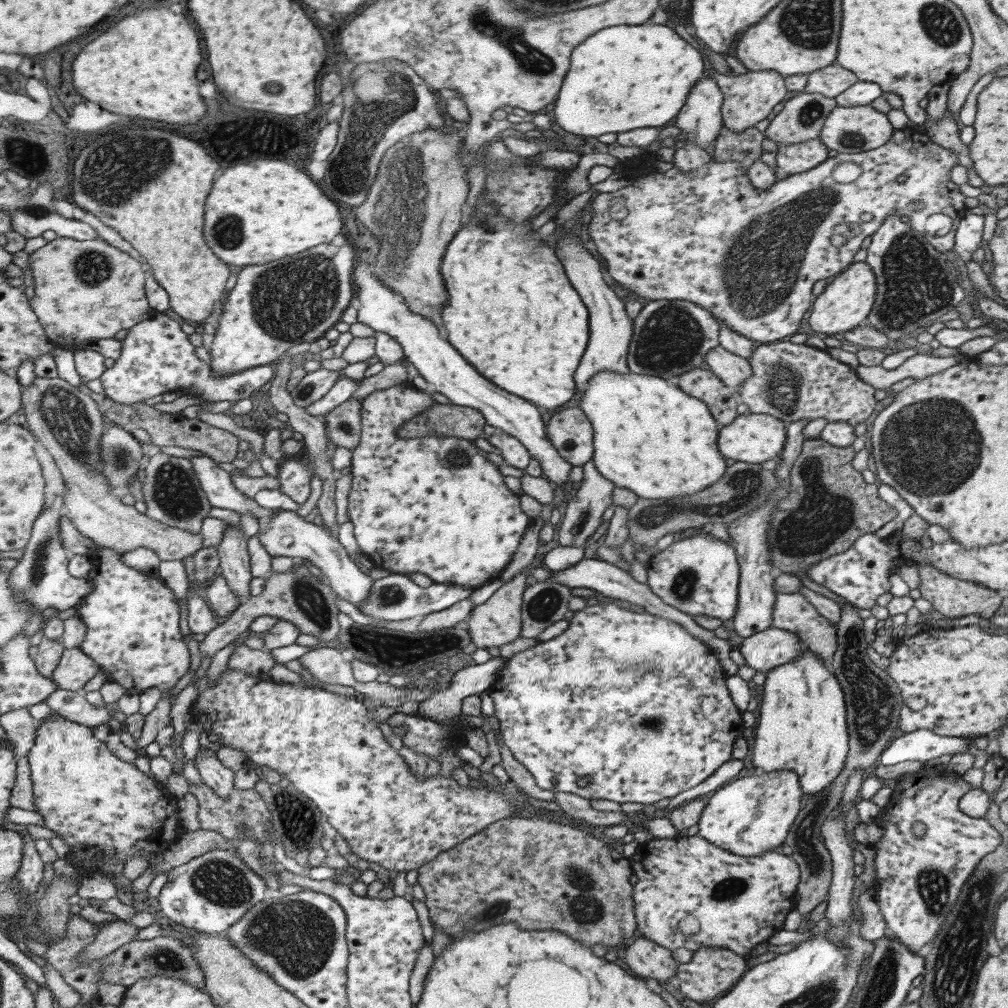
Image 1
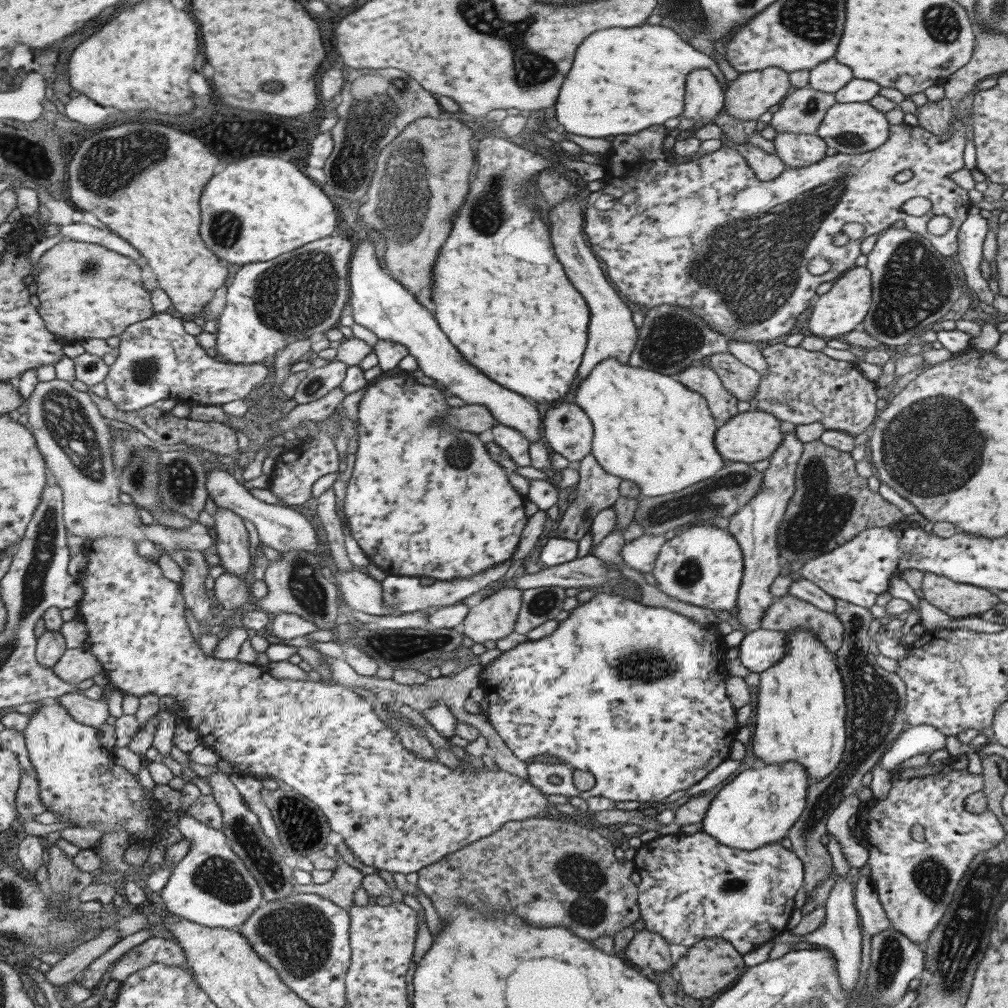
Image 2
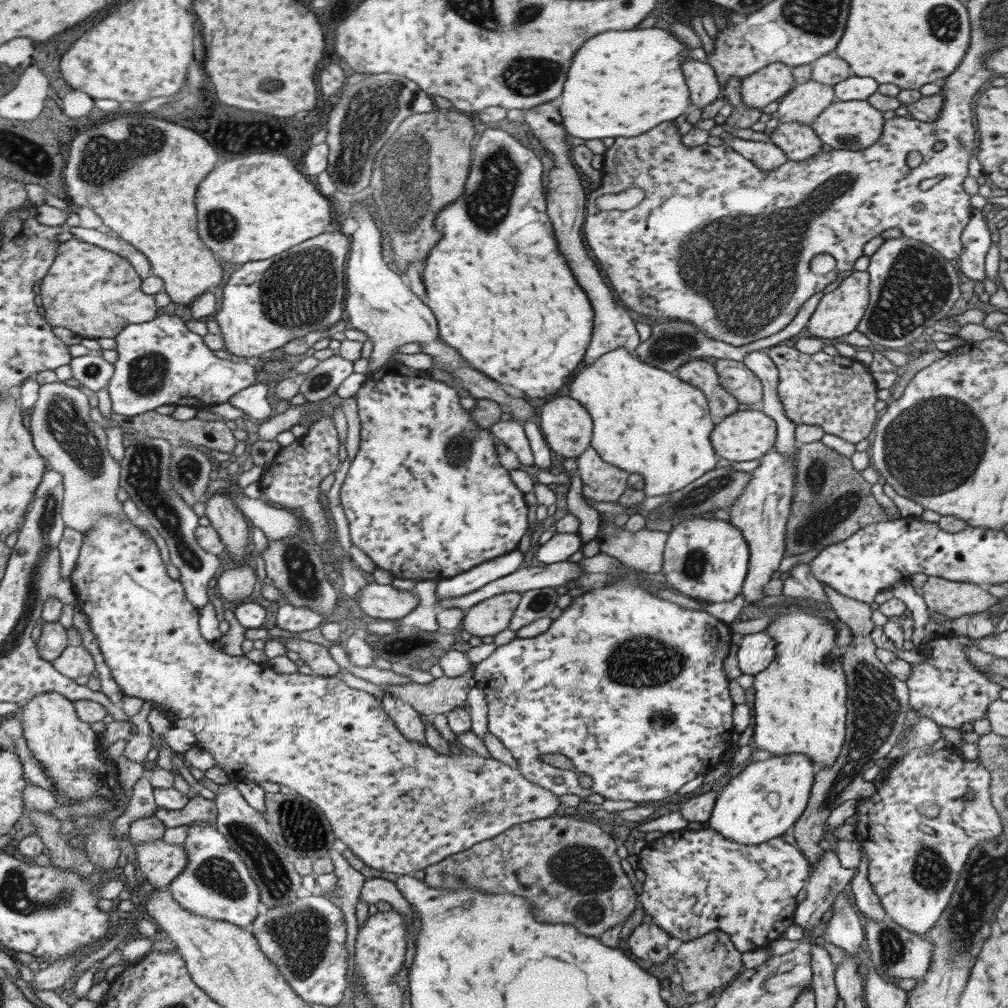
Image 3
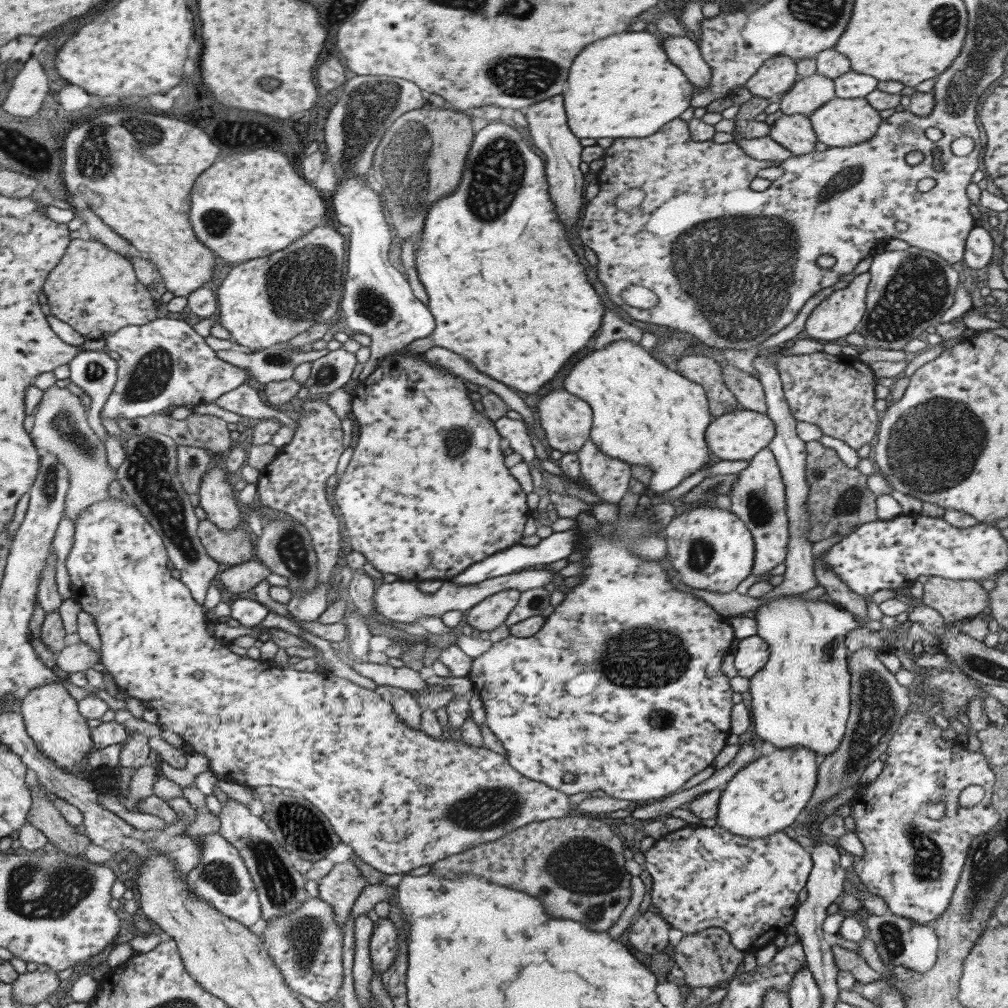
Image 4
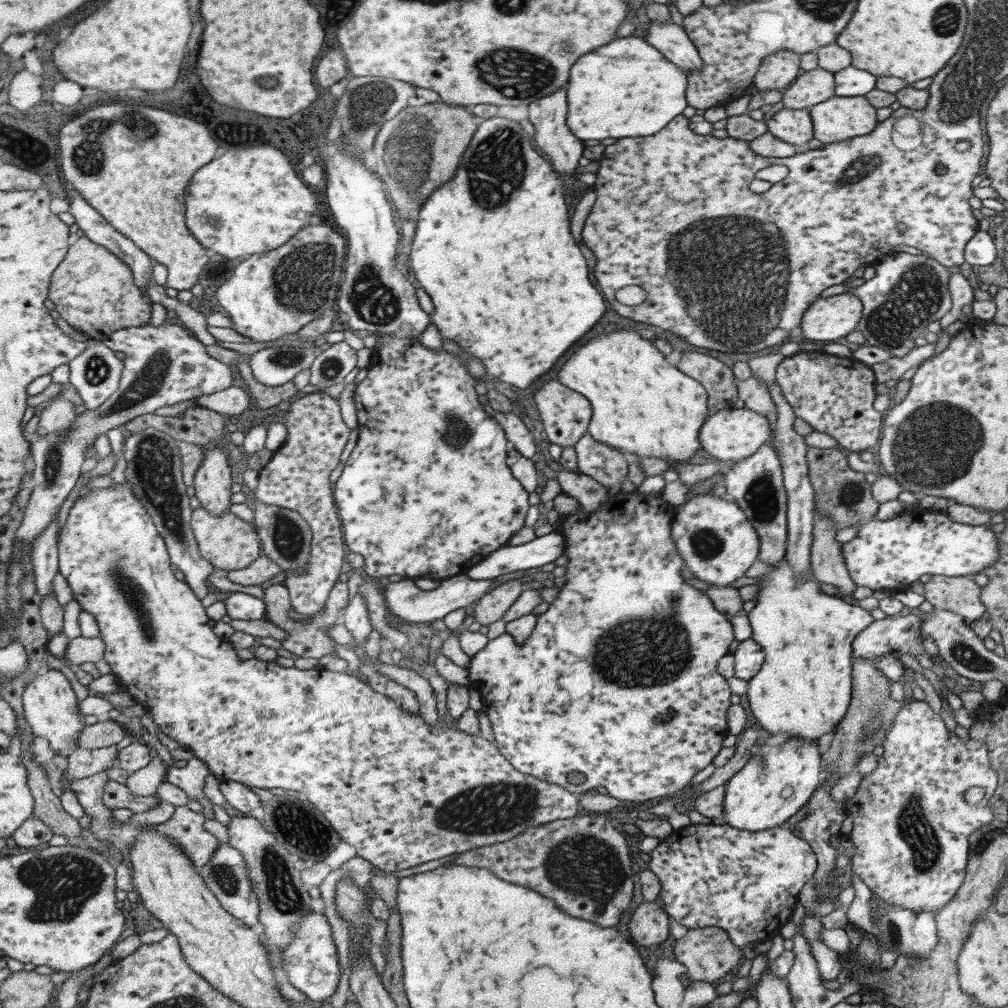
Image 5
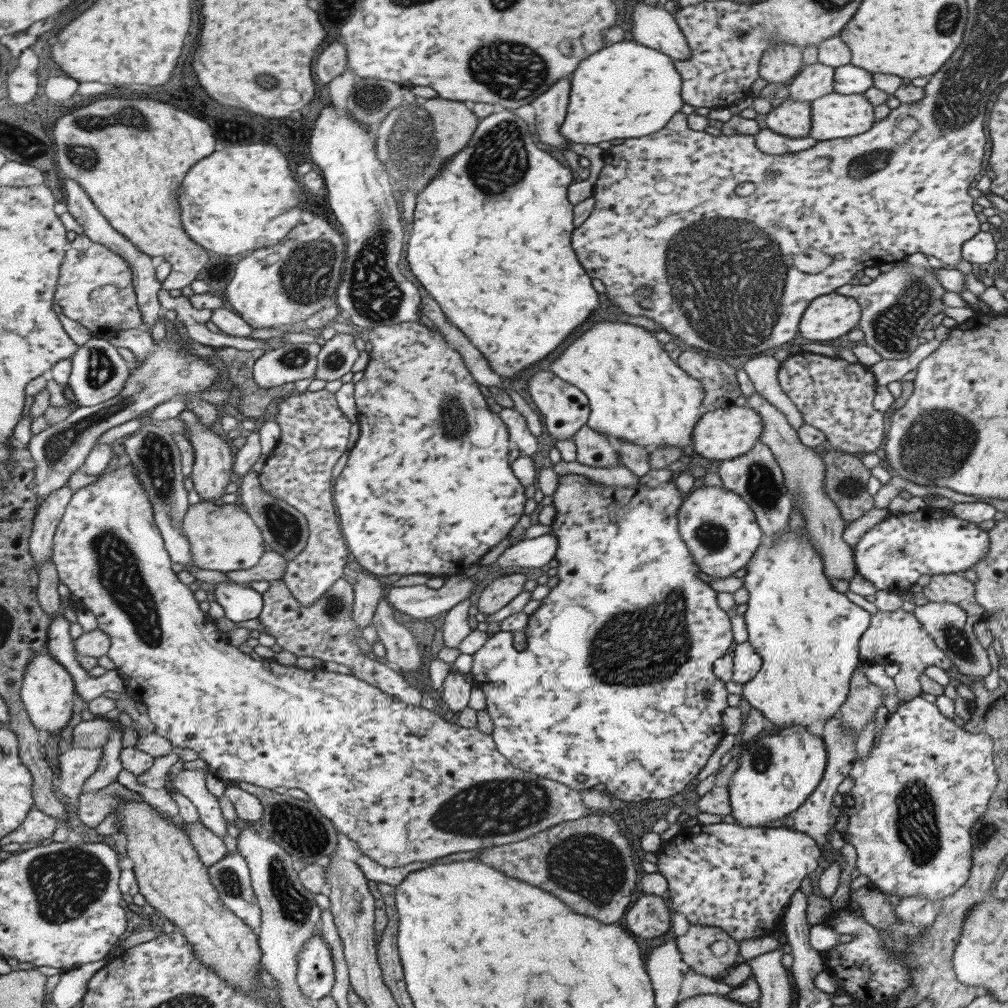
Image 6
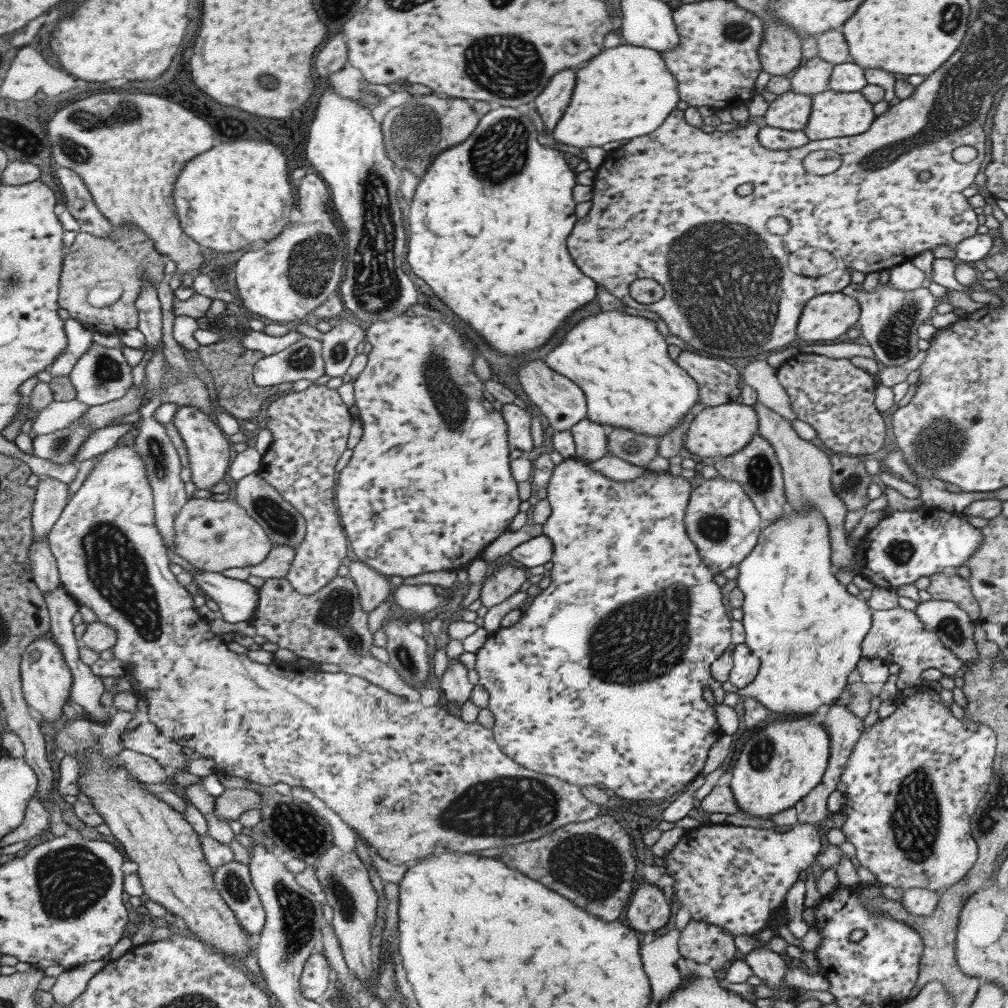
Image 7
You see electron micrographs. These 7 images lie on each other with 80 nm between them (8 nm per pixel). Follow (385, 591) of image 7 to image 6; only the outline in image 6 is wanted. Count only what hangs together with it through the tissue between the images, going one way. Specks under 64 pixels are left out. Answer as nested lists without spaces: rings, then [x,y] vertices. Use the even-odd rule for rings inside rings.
[[[351,573],[355,580],[353,590],[353,608],[351,608],[351,619],[358,630],[362,630],[372,621],[377,603],[383,600],[385,594],[384,585],[379,577],[369,573]]]

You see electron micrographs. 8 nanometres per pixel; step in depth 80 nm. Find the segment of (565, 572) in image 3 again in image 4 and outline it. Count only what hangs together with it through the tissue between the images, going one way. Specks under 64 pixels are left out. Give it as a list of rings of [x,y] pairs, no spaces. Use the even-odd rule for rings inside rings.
[[[529,568],[523,571],[505,574],[504,576],[487,578],[483,582],[479,582],[479,584],[455,585],[455,583],[451,583],[450,581],[443,581],[441,587],[432,595],[422,594],[417,590],[415,582],[411,581],[397,580],[391,582],[391,584],[378,582],[377,588],[373,592],[373,607],[375,607],[377,618],[384,621],[394,621],[400,626],[403,626],[421,620],[421,618],[427,618],[427,616],[440,618],[449,610],[460,612],[470,610],[475,604],[487,598],[487,596],[503,590],[513,589],[521,593],[525,590],[541,588],[551,583],[551,578],[553,578],[555,573],[548,569],[535,570]]]

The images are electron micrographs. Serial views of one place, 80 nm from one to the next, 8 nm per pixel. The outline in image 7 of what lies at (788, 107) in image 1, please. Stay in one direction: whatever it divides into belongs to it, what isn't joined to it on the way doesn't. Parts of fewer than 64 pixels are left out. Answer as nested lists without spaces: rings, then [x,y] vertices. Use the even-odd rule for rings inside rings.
[[[818,56],[807,58],[803,65],[799,65],[789,79],[790,90],[813,97],[828,89],[829,77],[834,67]]]

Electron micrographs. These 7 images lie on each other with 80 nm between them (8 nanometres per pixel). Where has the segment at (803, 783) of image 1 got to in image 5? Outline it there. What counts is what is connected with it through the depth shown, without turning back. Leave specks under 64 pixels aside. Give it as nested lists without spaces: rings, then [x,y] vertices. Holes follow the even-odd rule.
[[[783,557],[781,560],[774,562],[771,566],[773,570],[769,574],[759,577],[760,583],[757,584],[759,593],[755,596],[756,603],[752,610],[749,610],[746,618],[749,621],[751,627],[751,640],[759,646],[761,652],[764,655],[764,661],[761,663],[761,668],[747,681],[747,690],[745,695],[749,703],[749,709],[751,709],[751,716],[755,718],[759,726],[762,726],[763,730],[766,730],[771,734],[787,734],[787,738],[802,738],[803,740],[815,740],[818,743],[818,739],[825,735],[831,735],[834,728],[843,719],[843,715],[847,711],[847,705],[850,701],[850,668],[851,668],[851,642],[855,640],[855,636],[859,632],[862,632],[863,628],[869,626],[873,622],[873,618],[869,615],[872,609],[876,609],[878,602],[872,596],[864,598],[858,601],[858,605],[853,605],[849,601],[839,598],[837,595],[827,595],[820,591],[819,581],[815,581],[813,572],[809,570],[807,577],[797,578],[791,571],[790,564],[786,563],[786,558]]]

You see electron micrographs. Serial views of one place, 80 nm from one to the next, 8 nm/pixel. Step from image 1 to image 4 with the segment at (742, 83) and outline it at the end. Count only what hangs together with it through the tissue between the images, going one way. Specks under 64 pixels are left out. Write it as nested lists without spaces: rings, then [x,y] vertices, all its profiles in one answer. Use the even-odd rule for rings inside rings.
[[[784,55],[769,58],[746,80],[744,87],[753,97],[778,99],[795,82],[795,63]]]

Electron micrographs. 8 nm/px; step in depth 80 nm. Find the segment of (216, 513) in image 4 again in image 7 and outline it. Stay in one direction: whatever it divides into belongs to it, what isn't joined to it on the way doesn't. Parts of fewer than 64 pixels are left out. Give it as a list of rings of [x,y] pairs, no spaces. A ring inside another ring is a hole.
[[[194,405],[178,407],[173,422],[179,429],[183,440],[187,443],[190,456],[191,480],[199,490],[208,490],[225,476],[225,468],[229,464],[229,444],[221,430]]]

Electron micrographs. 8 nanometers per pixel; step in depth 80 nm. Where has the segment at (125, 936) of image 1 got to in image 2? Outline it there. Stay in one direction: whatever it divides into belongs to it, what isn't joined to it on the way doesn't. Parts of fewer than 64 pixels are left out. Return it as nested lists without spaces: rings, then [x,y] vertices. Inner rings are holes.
[[[109,927],[86,943],[79,945],[61,962],[52,965],[45,972],[45,978],[52,986],[61,986],[71,983],[75,977],[87,970],[90,964],[109,952],[116,944],[122,941],[117,928]]]

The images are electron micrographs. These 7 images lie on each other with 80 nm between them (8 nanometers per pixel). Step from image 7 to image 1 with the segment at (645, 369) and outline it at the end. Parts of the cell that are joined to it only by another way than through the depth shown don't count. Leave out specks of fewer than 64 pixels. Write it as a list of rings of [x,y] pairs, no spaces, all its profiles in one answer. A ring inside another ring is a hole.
[[[602,370],[595,373],[582,392],[578,407],[592,426],[592,457],[598,473],[617,488],[627,488],[638,498],[661,499],[695,494],[717,482],[725,472],[728,460],[718,451],[718,425],[707,405],[670,386],[661,377],[647,377],[627,372],[627,375]]]

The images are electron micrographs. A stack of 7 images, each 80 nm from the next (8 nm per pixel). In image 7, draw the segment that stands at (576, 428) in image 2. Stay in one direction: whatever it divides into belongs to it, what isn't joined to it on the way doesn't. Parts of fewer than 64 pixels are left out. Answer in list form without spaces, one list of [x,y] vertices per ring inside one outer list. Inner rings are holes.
[[[532,359],[523,362],[519,365],[516,376],[519,385],[522,386],[521,390],[539,408],[542,416],[547,418],[548,426],[554,431],[569,431],[577,421],[586,418],[586,400],[581,389],[577,385],[572,384],[567,378],[547,368],[544,361]]]

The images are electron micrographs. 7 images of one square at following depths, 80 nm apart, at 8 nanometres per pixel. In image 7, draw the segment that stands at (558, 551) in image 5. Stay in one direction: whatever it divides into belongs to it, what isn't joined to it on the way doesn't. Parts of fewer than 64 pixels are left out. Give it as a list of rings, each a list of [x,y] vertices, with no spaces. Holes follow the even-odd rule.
[[[543,534],[521,542],[508,552],[508,559],[515,560],[527,568],[541,566],[549,562],[552,555],[552,542]]]

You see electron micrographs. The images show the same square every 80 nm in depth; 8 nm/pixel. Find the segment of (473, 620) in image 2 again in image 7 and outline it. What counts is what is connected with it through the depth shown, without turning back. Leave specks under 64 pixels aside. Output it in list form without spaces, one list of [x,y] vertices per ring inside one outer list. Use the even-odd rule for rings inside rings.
[[[509,563],[499,565],[497,569],[485,578],[480,595],[481,607],[489,609],[501,601],[506,600],[507,596],[519,591],[519,587],[526,581],[523,570],[518,569]]]

